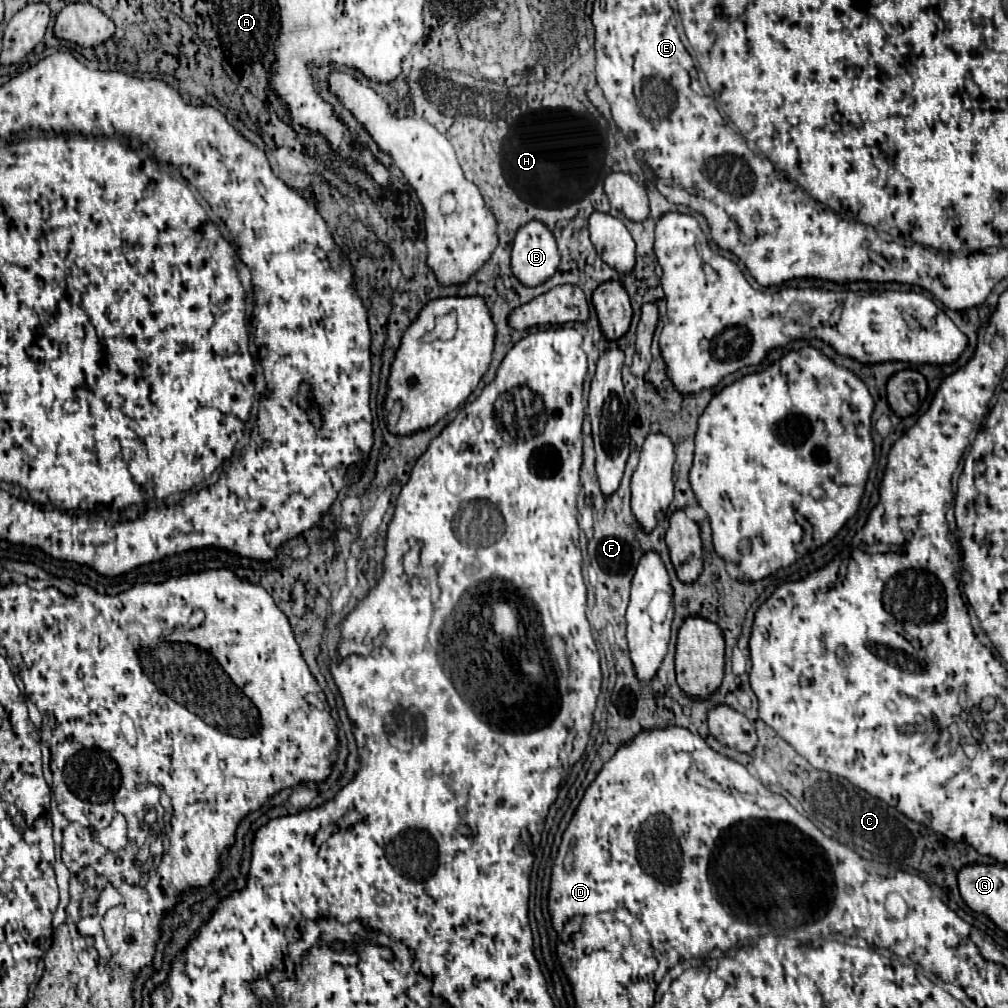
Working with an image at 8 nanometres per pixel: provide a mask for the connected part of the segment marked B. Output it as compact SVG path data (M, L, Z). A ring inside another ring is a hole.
M529 221L519 227L513 239L511 269L513 275L529 287L547 281L559 265L559 251L553 233L541 221Z

